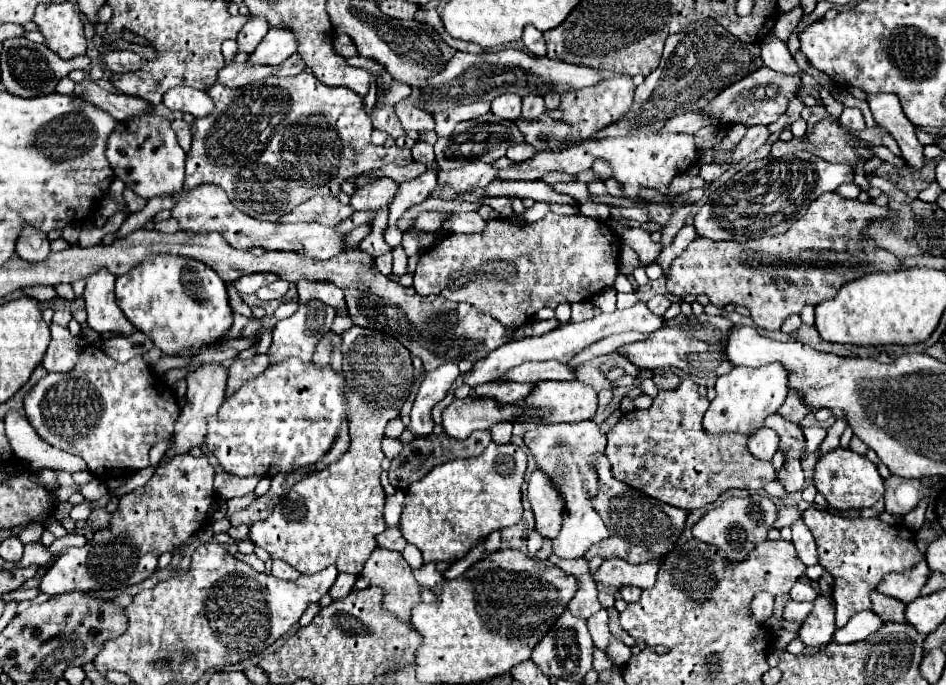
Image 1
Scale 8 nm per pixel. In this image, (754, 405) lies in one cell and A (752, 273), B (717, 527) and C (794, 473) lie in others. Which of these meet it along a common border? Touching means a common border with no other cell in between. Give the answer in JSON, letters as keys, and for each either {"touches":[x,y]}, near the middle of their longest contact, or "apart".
{"A":"apart","B":"apart","C":"apart"}

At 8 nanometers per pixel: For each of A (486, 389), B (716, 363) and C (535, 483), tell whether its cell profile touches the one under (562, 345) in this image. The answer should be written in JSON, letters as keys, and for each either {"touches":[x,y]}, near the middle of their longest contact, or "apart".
{"A":{"touches":[482,383]},"B":{"touches":[657,328]},"C":"apart"}

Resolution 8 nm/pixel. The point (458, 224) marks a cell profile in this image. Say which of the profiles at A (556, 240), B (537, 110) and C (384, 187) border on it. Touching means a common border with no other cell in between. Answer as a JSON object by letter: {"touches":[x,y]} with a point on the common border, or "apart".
{"A":{"touches":[465,232]},"B":"apart","C":"apart"}

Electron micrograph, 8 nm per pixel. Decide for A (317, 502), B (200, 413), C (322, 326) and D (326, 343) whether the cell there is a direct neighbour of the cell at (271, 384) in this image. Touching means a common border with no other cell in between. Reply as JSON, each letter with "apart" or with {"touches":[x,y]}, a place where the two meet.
{"A":{"touches":[346,394]},"B":{"touches":[209,416]},"C":{"touches":[291,356]},"D":{"touches":[326,365]}}

